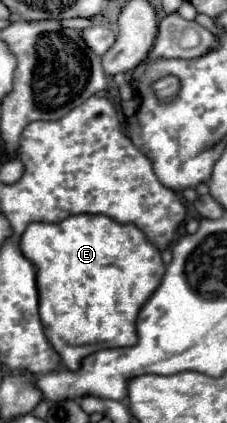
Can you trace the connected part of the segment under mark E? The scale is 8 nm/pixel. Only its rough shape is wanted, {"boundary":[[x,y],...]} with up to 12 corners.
{"boundary":[[109,216],[33,222],[39,316],[63,366],[137,344],[159,250]]}

